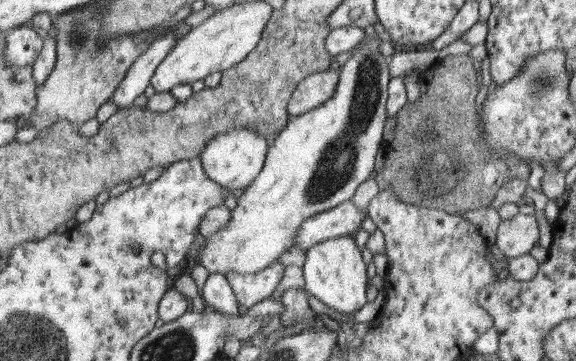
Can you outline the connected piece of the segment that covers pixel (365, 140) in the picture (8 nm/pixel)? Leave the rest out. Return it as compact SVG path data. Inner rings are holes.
M378 33L374 37L365 35L351 51L351 57L338 69L339 82L335 96L319 108L311 109L311 112L291 120L291 124L283 129L283 133L272 139L262 172L244 189L237 201L237 207L231 211L227 226L209 237L204 237L203 249L197 251L197 264L202 265L209 274L226 276L230 272L263 272L263 269L269 268L271 263L276 263L285 251L295 245L297 233L307 219L351 200L355 189L365 179L369 179L377 159L381 135L384 135L385 103L387 97L390 97L387 88L390 87L392 79L389 73L392 57L385 57L380 53L381 40Z

